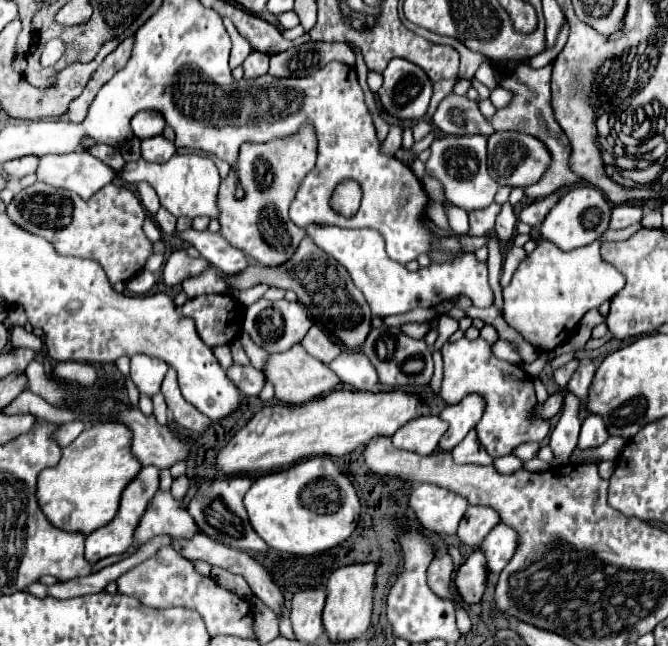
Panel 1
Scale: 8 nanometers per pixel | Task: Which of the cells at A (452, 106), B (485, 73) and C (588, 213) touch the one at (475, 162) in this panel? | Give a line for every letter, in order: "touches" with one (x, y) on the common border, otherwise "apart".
A: touches (465, 134)
B: apart
C: apart

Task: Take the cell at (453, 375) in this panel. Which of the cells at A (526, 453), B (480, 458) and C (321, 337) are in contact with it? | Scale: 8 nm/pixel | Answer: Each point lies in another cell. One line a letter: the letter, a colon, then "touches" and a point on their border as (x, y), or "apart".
A: touches (520, 444)
B: touches (482, 445)
C: apart

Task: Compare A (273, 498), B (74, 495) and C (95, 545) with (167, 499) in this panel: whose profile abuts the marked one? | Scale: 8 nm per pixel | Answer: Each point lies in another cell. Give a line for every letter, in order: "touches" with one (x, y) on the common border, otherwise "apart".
A: apart
B: apart
C: touches (142, 516)

